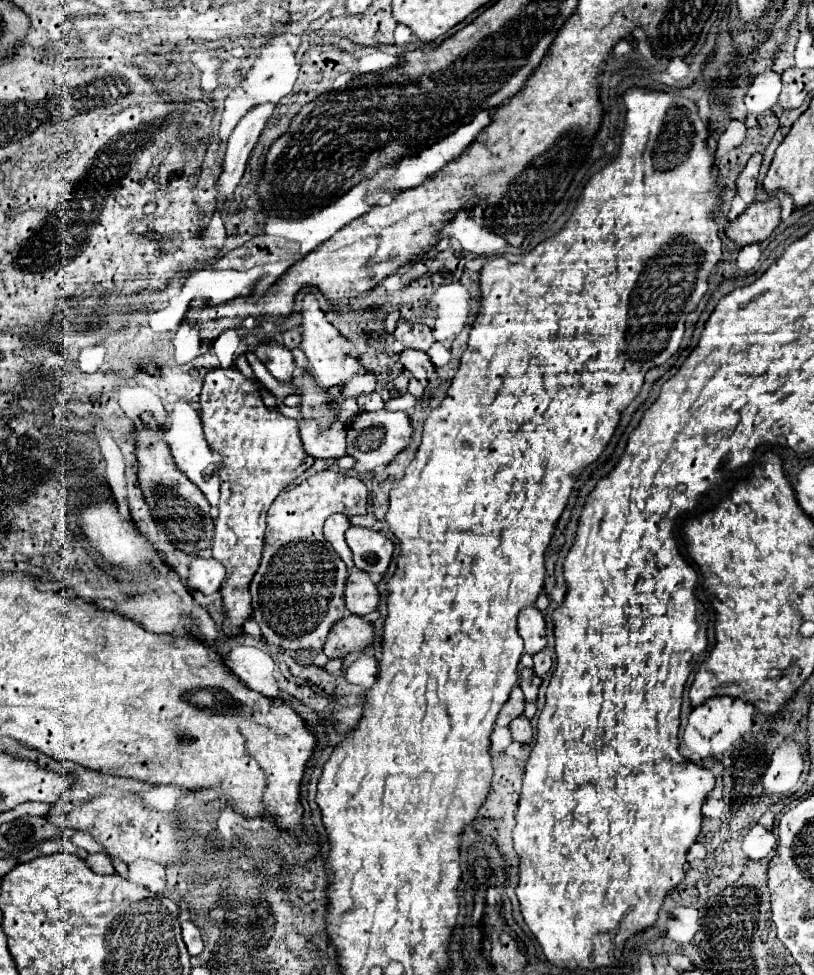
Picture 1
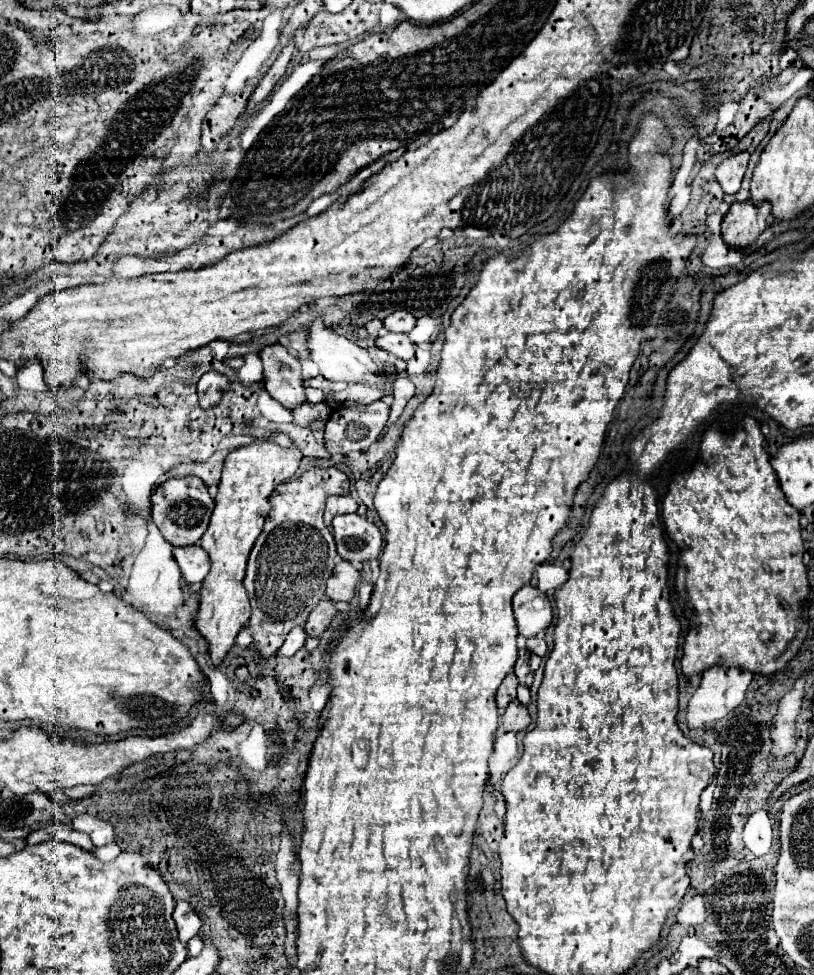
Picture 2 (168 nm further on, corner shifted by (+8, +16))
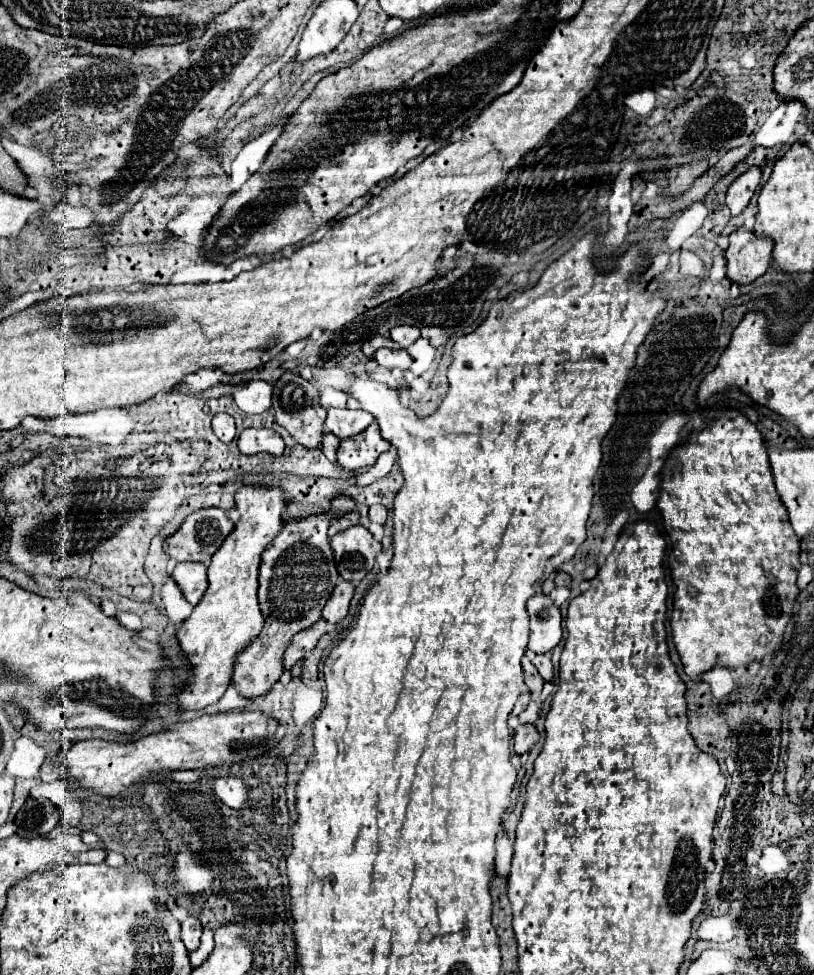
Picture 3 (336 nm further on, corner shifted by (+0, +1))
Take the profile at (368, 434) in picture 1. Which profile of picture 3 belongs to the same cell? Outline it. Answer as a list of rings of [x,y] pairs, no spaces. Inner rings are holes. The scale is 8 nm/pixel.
[[[372,423],[362,433],[342,439],[336,451],[336,457],[338,457],[340,467],[348,471],[356,471],[356,469],[374,465],[378,455],[388,449],[390,449],[390,443],[380,435],[378,425]]]

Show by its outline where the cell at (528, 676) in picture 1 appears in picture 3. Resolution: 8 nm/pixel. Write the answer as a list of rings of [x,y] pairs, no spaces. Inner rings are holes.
[[[528,657],[522,659],[522,667],[524,667],[524,683],[528,685],[530,693],[536,695],[542,691],[542,685],[544,685],[544,679],[540,677],[540,673],[536,671],[536,667],[528,661]]]

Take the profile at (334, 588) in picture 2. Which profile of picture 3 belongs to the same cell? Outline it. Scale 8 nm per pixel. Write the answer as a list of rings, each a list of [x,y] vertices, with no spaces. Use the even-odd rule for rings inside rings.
[[[350,581],[338,583],[336,589],[332,591],[324,611],[322,611],[322,617],[328,623],[340,623],[348,615],[348,607],[350,607],[352,597],[354,597],[354,585]]]

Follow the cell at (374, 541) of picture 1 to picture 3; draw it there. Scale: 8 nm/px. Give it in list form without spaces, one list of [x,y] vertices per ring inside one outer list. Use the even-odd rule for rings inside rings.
[[[354,525],[336,533],[330,539],[330,545],[334,549],[338,573],[352,583],[366,577],[366,573],[374,567],[376,555],[382,551],[382,545],[362,525]]]

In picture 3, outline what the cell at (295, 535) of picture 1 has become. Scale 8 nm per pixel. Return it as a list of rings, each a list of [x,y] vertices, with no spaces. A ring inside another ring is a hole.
[[[348,495],[332,497],[328,511],[290,519],[274,543],[262,553],[258,599],[264,617],[264,629],[248,645],[248,649],[238,655],[232,677],[242,697],[254,699],[268,693],[284,671],[284,651],[288,649],[288,643],[292,643],[292,635],[296,635],[296,631],[304,631],[304,627],[312,627],[318,619],[322,619],[322,609],[328,601],[328,595],[332,595],[334,587],[342,581],[340,573],[336,571],[328,527],[334,519],[352,511],[354,505],[356,503]]]

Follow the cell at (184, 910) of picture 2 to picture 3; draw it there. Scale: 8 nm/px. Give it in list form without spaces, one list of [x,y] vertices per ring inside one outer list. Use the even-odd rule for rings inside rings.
[[[188,917],[186,921],[182,921],[182,941],[188,951],[198,949],[200,935],[202,935],[202,923],[196,917]]]

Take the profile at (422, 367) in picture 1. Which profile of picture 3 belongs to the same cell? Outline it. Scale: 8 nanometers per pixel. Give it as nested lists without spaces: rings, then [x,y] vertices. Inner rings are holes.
[[[378,349],[374,353],[374,359],[382,365],[382,367],[398,367],[398,369],[410,369],[412,365],[412,357],[404,351],[404,349]]]

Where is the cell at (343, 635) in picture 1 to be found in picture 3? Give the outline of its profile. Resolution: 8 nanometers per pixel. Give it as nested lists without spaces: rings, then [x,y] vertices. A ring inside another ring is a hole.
[[[320,619],[320,621],[318,621],[316,625],[312,625],[310,629],[300,631],[300,633],[292,639],[288,651],[284,653],[284,669],[292,669],[292,665],[294,665],[298,659],[302,659],[306,653],[310,653],[310,651],[316,647],[316,643],[320,641],[320,637],[324,637],[324,635],[326,635],[326,621],[324,621],[324,619]]]

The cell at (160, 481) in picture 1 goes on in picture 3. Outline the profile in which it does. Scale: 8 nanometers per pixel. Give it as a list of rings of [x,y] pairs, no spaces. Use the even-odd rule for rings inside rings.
[[[198,509],[182,521],[176,533],[166,537],[164,551],[176,561],[208,563],[232,529],[234,523],[226,517],[224,509]]]

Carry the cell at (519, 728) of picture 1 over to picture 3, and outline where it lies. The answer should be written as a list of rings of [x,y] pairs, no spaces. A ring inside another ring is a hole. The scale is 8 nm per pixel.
[[[518,725],[514,731],[514,751],[518,755],[530,751],[538,743],[538,731],[534,725]]]

